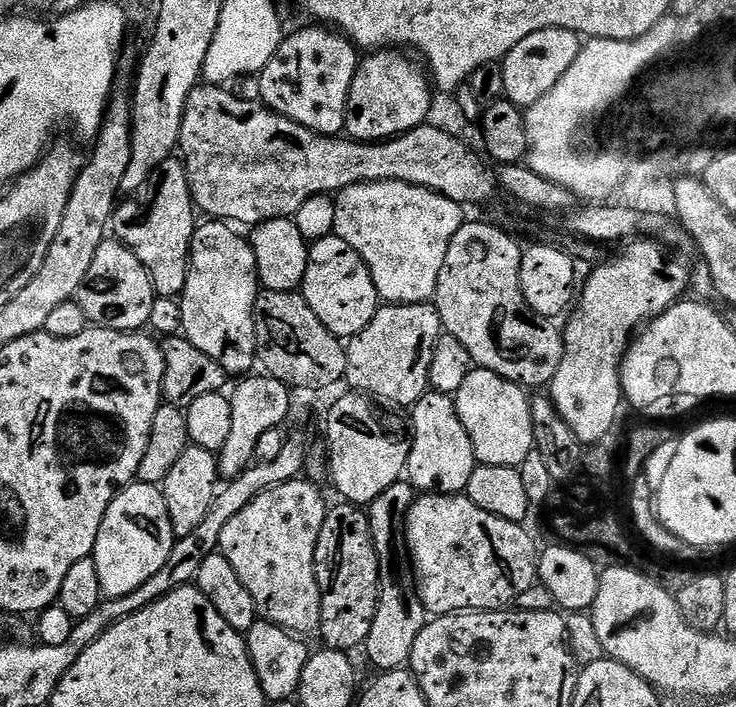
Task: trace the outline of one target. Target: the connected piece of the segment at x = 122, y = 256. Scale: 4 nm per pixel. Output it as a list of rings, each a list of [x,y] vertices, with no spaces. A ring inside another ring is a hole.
[[[106,238],[94,254],[94,262],[82,282],[78,303],[89,325],[119,332],[138,332],[147,325],[157,295],[150,274],[126,245]]]

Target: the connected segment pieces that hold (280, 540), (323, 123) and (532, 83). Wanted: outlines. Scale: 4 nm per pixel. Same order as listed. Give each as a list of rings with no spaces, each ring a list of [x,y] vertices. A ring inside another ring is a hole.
[[[297,478],[258,494],[250,506],[226,522],[218,549],[234,566],[242,586],[250,590],[257,613],[293,634],[315,633],[322,618],[316,547],[326,503],[316,487],[307,478]]]
[[[328,26],[315,27],[305,34],[304,40],[295,40],[292,34],[285,35],[274,58],[270,58],[270,62],[266,62],[266,66],[258,73],[258,96],[264,107],[271,108],[279,116],[290,118],[323,136],[340,136],[344,132],[344,119],[348,113],[350,86],[354,82],[356,69],[360,67],[361,57],[356,45],[339,31]]]
[[[547,28],[538,30],[538,34],[530,34],[530,38],[522,38],[514,50],[510,50],[502,63],[505,86],[503,95],[521,110],[527,110],[537,104],[543,96],[574,66],[574,58],[578,58],[582,40],[577,33],[565,28]]]

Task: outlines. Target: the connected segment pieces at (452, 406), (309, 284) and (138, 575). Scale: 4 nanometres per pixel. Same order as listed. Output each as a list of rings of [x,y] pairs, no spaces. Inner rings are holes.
[[[431,390],[411,405],[410,439],[412,449],[406,469],[407,483],[420,494],[460,494],[470,482],[470,474],[477,468],[474,446],[462,418],[458,418],[455,399],[451,395]]]
[[[334,234],[311,241],[302,295],[306,298],[310,310],[318,314],[322,326],[326,326],[330,334],[341,338],[351,338],[366,330],[366,326],[370,326],[374,314],[382,306],[380,295],[374,286],[374,278],[370,278],[366,262],[362,262],[354,246],[342,242],[342,238]]]
[[[133,482],[120,489],[106,510],[106,518],[102,518],[98,542],[94,542],[90,557],[98,570],[101,593],[113,600],[138,590],[142,582],[154,578],[166,566],[166,558],[170,558],[177,539],[170,526],[166,498],[157,485]]]

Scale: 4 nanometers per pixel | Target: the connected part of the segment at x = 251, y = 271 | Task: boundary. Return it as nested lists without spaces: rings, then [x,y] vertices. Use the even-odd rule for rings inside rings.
[[[209,219],[201,223],[192,239],[188,277],[180,293],[182,335],[202,354],[210,354],[229,377],[240,378],[253,371],[256,354],[256,298],[261,291],[251,243],[239,236],[231,223]]]

